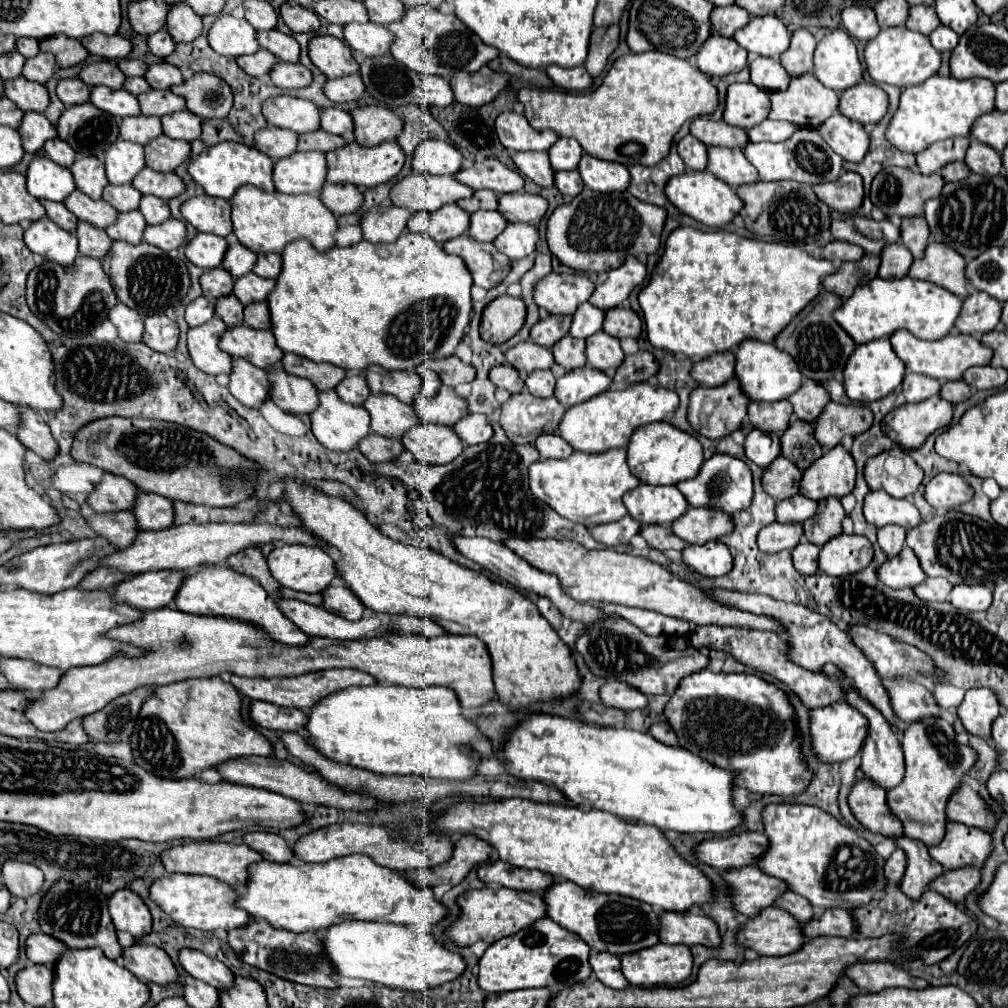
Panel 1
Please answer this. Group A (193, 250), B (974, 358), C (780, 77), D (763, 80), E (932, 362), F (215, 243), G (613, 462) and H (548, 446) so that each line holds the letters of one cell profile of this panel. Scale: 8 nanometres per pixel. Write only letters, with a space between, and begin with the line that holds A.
A F
B E
C D
G
H

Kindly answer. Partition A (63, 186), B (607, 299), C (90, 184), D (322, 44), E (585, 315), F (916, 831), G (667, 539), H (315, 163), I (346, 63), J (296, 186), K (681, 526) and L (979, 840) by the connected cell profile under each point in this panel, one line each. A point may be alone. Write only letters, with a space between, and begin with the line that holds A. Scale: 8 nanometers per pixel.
A
B
C
D I
E
F
G
H J
K
L

